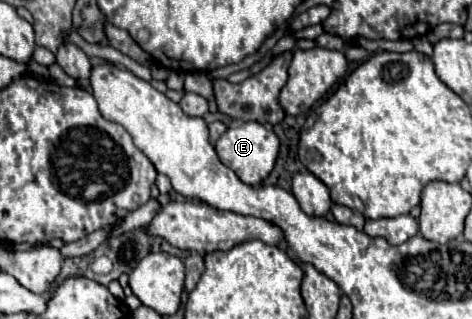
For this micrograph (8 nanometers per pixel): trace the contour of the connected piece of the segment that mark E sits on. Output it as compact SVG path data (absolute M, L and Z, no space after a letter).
M246 121L246 123L240 123L236 127L230 127L218 139L218 143L214 147L216 147L216 153L218 153L220 161L226 163L226 167L230 167L244 183L260 185L270 175L270 171L276 163L280 141L278 141L274 131L268 131L258 121Z

